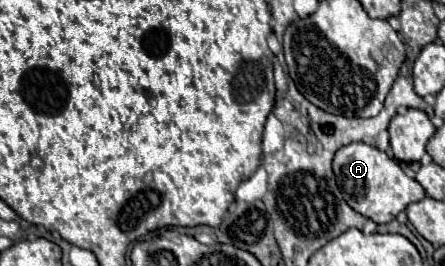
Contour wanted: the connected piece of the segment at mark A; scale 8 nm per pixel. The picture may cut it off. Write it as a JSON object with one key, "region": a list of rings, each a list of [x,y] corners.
{"region":[[[353,142],[353,144],[343,146],[335,154],[333,172],[335,172],[337,186],[343,192],[345,202],[353,210],[363,214],[365,218],[371,218],[377,224],[391,222],[409,204],[425,198],[425,190],[421,188],[421,184],[409,178],[393,158],[389,158],[385,152],[373,146],[367,146],[363,142]]]}

